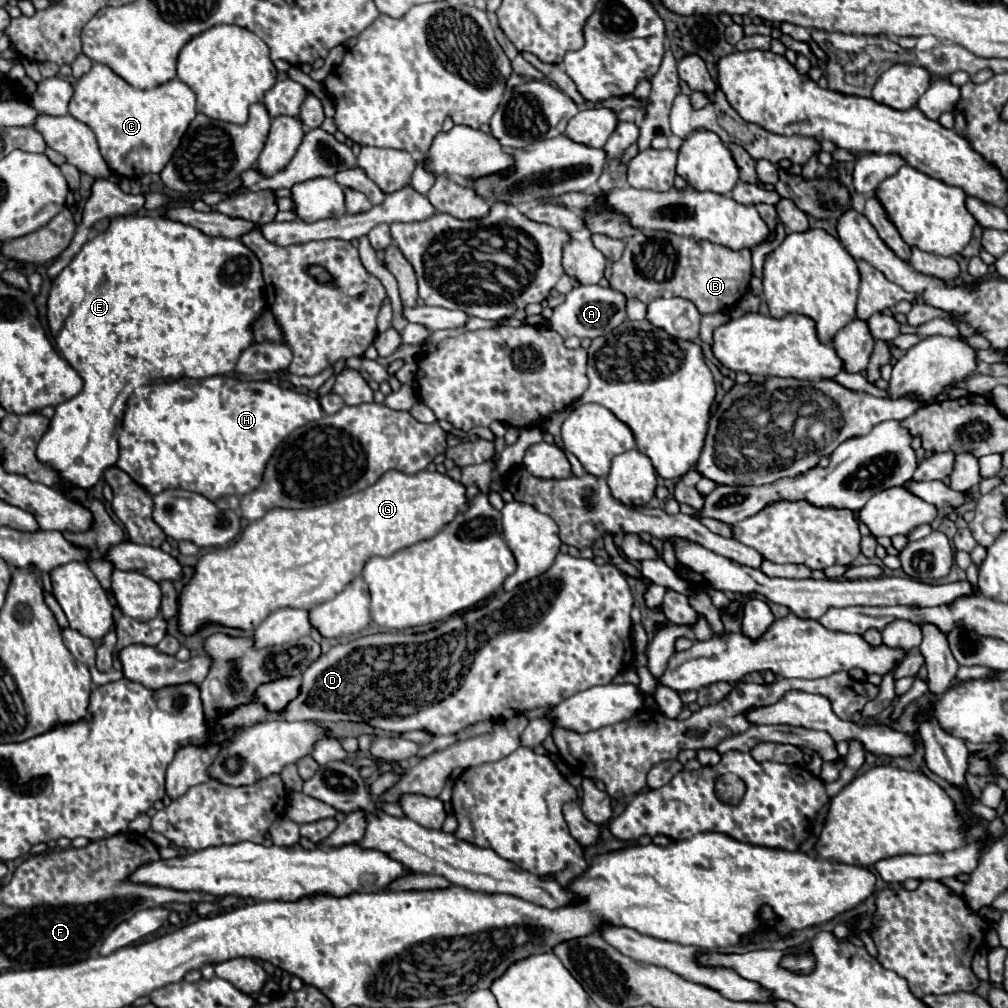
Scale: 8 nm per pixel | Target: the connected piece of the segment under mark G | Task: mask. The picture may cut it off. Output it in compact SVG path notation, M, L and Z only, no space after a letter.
M388 470L372 486L338 498L324 506L284 510L274 508L264 518L252 522L236 540L224 548L212 550L196 564L196 574L180 596L180 630L194 634L204 622L218 622L240 630L254 630L276 608L308 608L332 600L354 578L362 574L364 562L372 556L392 556L394 552L408 548L420 540L436 536L456 514L468 510L466 486L452 480L448 474L420 470L416 474L404 474L400 470Z

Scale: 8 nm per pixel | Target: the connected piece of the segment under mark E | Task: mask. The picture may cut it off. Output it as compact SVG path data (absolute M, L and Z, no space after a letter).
M120 216L114 218L108 226L106 232L98 234L96 238L88 240L82 250L72 258L72 262L58 274L58 278L52 282L50 288L50 298L48 298L48 324L50 324L50 334L60 350L60 354L68 360L68 364L84 378L84 388L78 396L62 402L56 406L54 416L50 418L48 430L38 442L36 456L40 462L48 464L52 470L58 472L60 476L60 490L68 492L72 488L82 488L90 490L104 474L106 468L116 464L118 460L118 436L116 436L116 426L122 422L124 410L128 396L134 392L134 388L142 384L150 384L156 380L176 380L176 378L208 378L208 376L220 376L228 374L234 370L236 360L244 348L248 348L254 340L252 326L254 322L262 316L266 308L264 300L264 278L262 278L262 268L252 250L248 250L240 240L224 238L224 250L222 250L222 238L210 238L202 234L200 230L192 226L184 226L180 222L166 220L162 216L150 218L150 216Z

